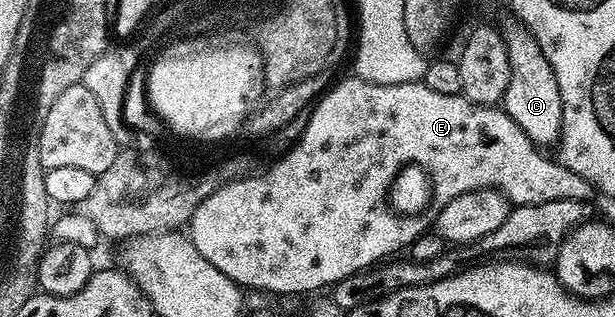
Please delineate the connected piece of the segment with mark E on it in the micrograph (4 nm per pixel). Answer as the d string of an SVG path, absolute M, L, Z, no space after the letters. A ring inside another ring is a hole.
M357 78L342 80L338 85L331 87L322 93L320 99L313 105L309 113L310 121L306 124L306 129L302 132L302 137L287 150L286 156L282 156L270 169L259 171L257 174L245 176L242 180L237 180L231 184L225 184L220 190L208 194L200 206L192 214L188 225L188 235L190 241L224 274L233 284L237 284L243 290L255 288L258 292L279 292L282 296L290 296L293 292L314 292L329 289L331 286L339 284L344 278L348 278L357 272L365 272L393 257L401 250L409 249L418 236L428 232L433 220L452 202L452 198L460 198L460 194L468 194L472 190L481 188L497 188L498 191L506 195L511 205L539 204L540 202L560 202L561 200L589 201L592 185L576 170L568 170L568 166L559 164L557 159L545 156L545 151L540 150L539 145L533 144L512 122L512 118L503 112L501 107L488 104L473 104L467 96L452 94L439 94L437 90L428 90L424 83L417 84L377 84ZM418 168L426 171L426 176L430 179L430 197L426 200L426 209L418 212Z

